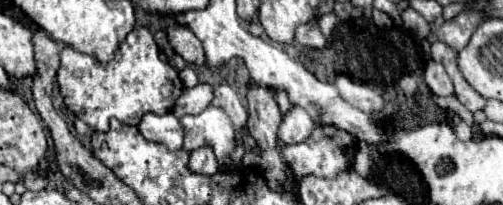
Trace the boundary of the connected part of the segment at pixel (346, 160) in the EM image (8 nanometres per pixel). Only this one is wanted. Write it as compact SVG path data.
M316 126L308 140L304 140L302 144L284 144L280 148L280 154L286 160L286 164L292 168L296 178L308 176L308 174L314 174L320 178L332 178L336 176L336 172L350 168L350 162L356 150L354 144L356 144L356 138L350 136L348 132L342 132L340 128Z

